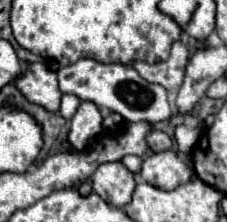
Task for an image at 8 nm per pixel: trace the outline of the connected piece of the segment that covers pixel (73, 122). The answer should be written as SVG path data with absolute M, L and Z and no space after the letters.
M84 101L76 115L70 119L70 133L68 143L72 151L84 151L88 143L102 133L102 115L96 105L90 101Z

